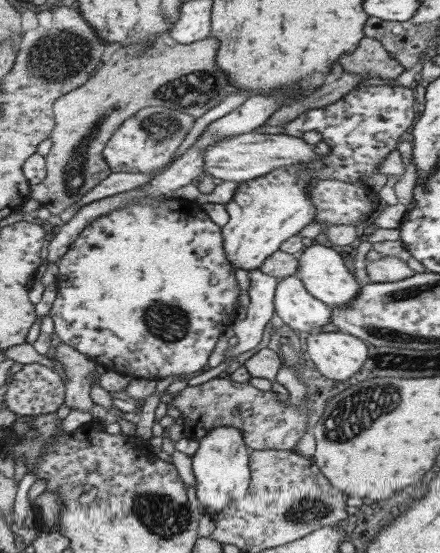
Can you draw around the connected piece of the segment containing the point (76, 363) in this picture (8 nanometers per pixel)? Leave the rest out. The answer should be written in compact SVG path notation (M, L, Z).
M59 343L54 352L53 359L62 364L66 374L64 404L71 411L90 412L94 404L90 399L88 374L95 370L96 363L65 343Z

